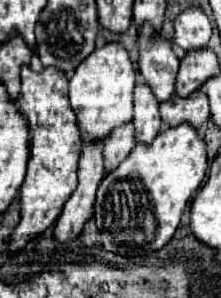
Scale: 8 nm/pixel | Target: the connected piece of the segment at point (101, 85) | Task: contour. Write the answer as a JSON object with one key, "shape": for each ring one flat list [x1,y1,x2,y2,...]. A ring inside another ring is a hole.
{"shape":[[107,43,93,51,77,69,69,81,69,103,77,115,77,127,83,141,103,141,115,127,131,121,133,111,135,71,123,45]]}

